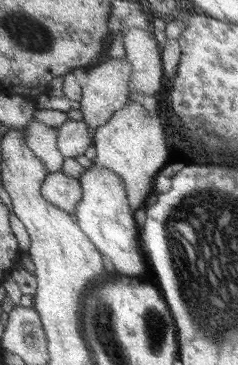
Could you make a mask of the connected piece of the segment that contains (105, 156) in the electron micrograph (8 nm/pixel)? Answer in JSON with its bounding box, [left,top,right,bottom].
[93,96,168,210]

